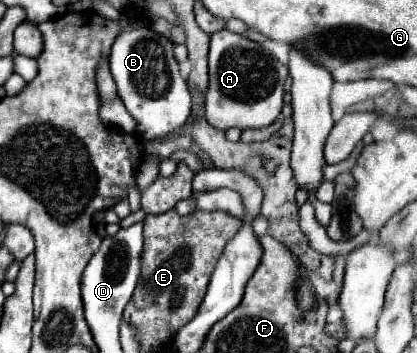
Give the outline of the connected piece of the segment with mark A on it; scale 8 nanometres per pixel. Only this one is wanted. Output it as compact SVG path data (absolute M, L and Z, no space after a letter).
M229 30L215 32L211 36L209 50L209 90L205 94L205 120L219 130L229 130L233 126L263 128L273 124L283 108L283 84L287 76L289 70L273 56L267 56L257 42Z

